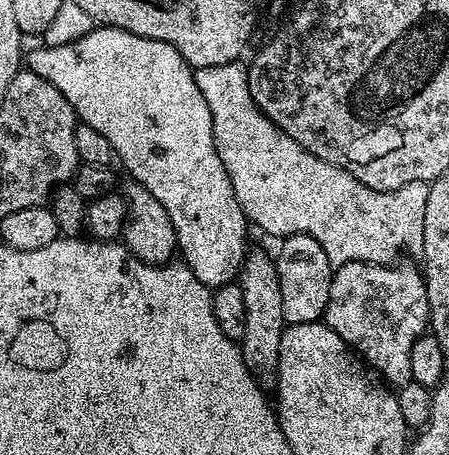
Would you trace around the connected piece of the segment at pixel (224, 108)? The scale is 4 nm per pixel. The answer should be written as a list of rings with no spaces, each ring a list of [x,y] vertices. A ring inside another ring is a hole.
[[[236,62],[205,66],[194,69],[194,74],[209,106],[217,154],[229,174],[235,197],[248,208],[254,223],[256,220],[269,235],[276,238],[291,236],[294,232],[308,232],[317,238],[317,242],[321,242],[325,254],[335,266],[347,264],[350,260],[387,262],[402,244],[422,245],[425,204],[429,202],[429,187],[424,181],[415,180],[392,192],[382,192],[363,184],[344,168],[309,154],[255,105],[248,69],[241,65]]]

